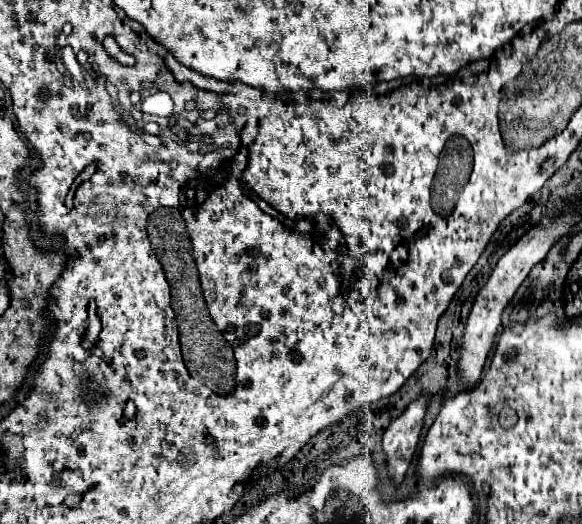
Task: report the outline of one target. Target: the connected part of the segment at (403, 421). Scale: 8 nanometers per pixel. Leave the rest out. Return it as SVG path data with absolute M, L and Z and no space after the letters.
M428 395L416 397L406 411L390 423L384 433L382 447L388 457L388 473L394 479L394 485L400 485L420 443L420 433L424 427L426 407L430 403Z

